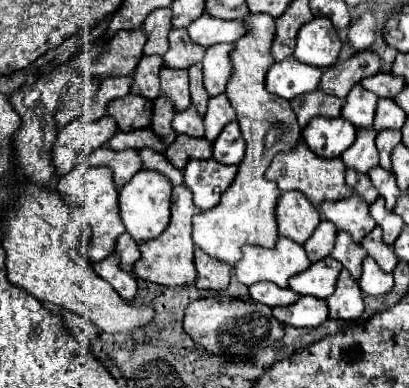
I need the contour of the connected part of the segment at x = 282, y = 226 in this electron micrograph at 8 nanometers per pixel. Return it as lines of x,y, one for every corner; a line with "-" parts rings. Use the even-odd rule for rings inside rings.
285,192
279,198
275,214
279,236
285,236
297,244
305,244
321,222
319,210
301,192

